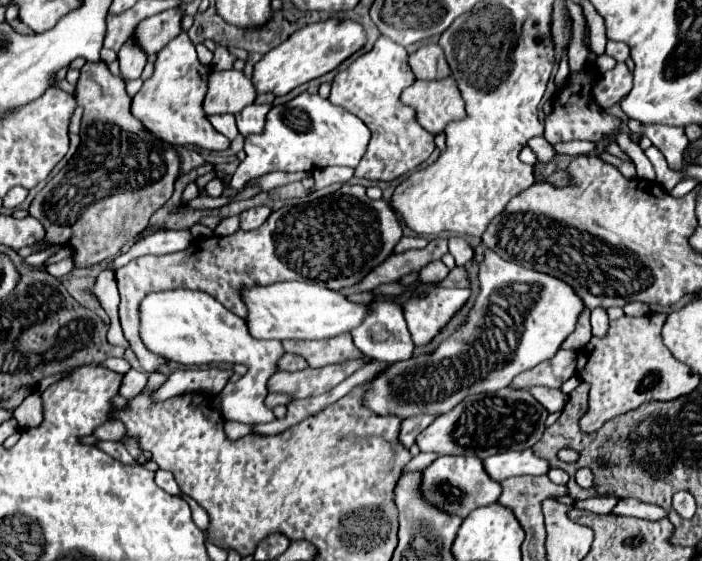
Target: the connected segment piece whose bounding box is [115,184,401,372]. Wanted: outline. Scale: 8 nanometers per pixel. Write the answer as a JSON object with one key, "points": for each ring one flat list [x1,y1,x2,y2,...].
{"points":[[345,184,341,190,335,194,323,196,315,202,303,204,303,206,283,206,275,212,271,212,269,220,261,224,261,228,243,232,237,230,233,236,209,236,209,238,195,238,193,244,175,254,163,254,163,256,139,256,131,260,127,266,119,268,115,272,117,284,119,284,119,294,121,294,121,304,119,304,119,320,125,338,131,344,131,350,135,352,143,372,155,370,159,364,165,364,163,358,153,356,141,342,137,334,139,318,137,318,137,306,139,302,149,294,149,292,161,292,161,290,173,290,173,288,193,288,207,292,215,300,219,300,227,310,231,310,237,316,245,316,245,306,241,302,239,290,243,286,267,286,275,282,285,282,285,280,299,280,307,284,321,284,329,290,341,290,347,286,357,284,363,276,367,276,377,264,381,264,387,256,393,254,393,246,401,238,401,224,397,214,391,210,391,206,385,200,371,200,365,194,365,186,353,186]]}

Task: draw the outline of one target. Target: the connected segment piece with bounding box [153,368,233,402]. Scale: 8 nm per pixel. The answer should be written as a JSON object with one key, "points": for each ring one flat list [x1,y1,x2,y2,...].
{"points":[[187,368,187,370,175,370,169,380,153,392,155,400,167,400,173,396,179,396,183,392,209,392,219,394,223,386,233,376,233,370,221,370,221,368]]}

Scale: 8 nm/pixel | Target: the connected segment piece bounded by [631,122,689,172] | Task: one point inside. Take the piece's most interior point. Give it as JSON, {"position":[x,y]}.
{"position":[671,140]}

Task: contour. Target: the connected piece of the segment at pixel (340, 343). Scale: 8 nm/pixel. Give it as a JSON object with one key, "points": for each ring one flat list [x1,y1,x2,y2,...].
{"points":[[341,334,329,340,285,340,283,348,291,354,303,356,311,368,323,368,329,364,341,364,347,360,365,360,371,362,365,354,361,354,349,334]]}

